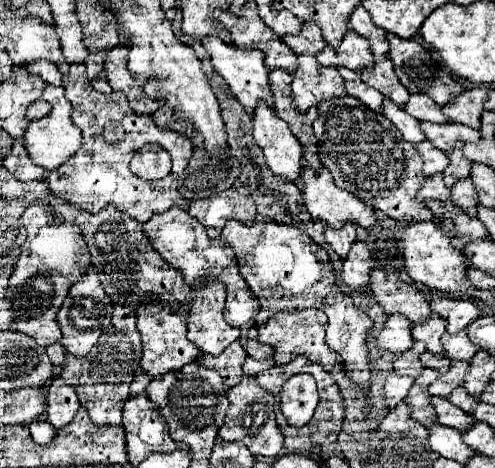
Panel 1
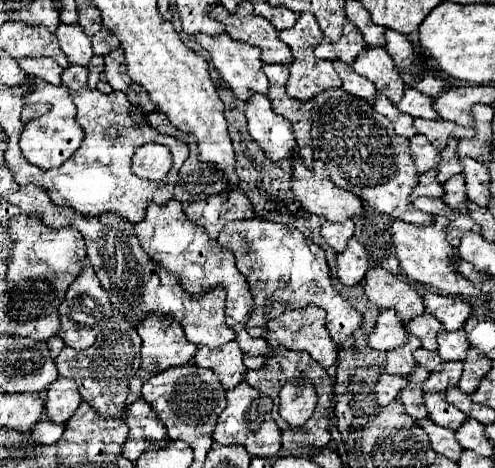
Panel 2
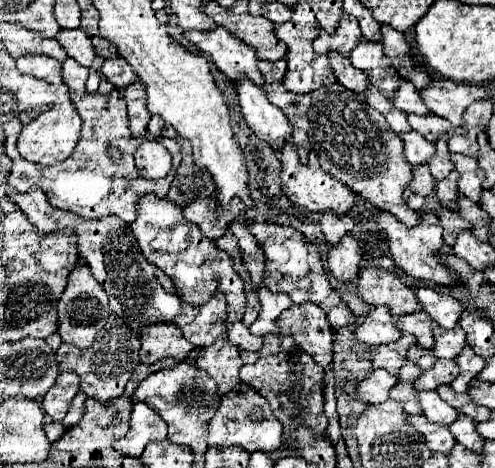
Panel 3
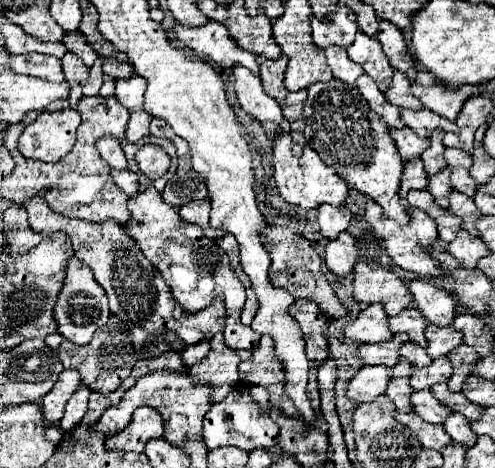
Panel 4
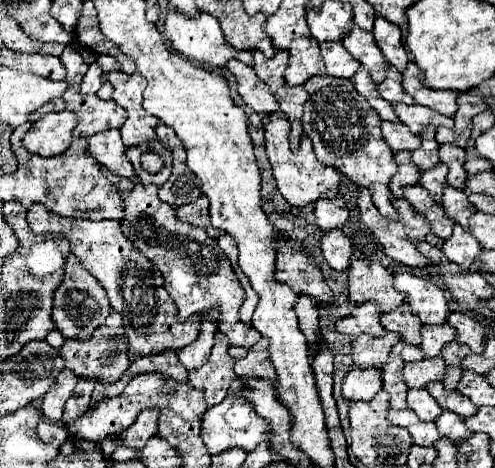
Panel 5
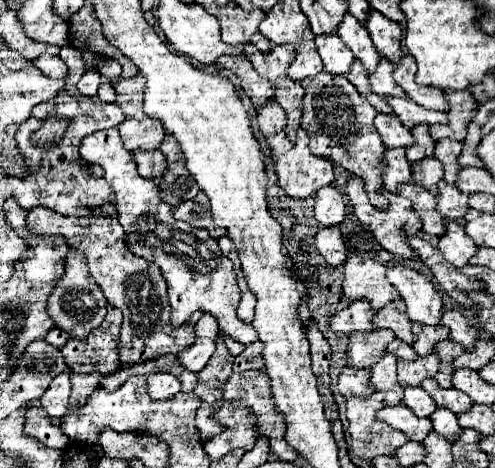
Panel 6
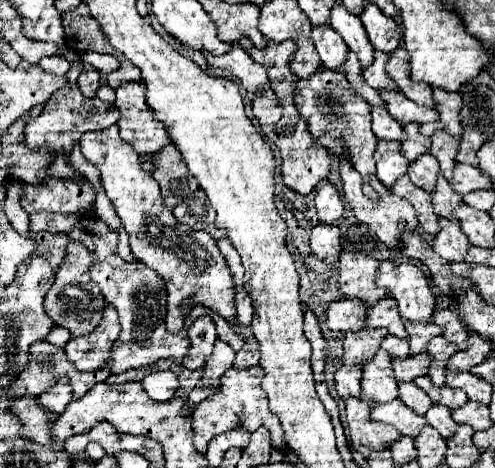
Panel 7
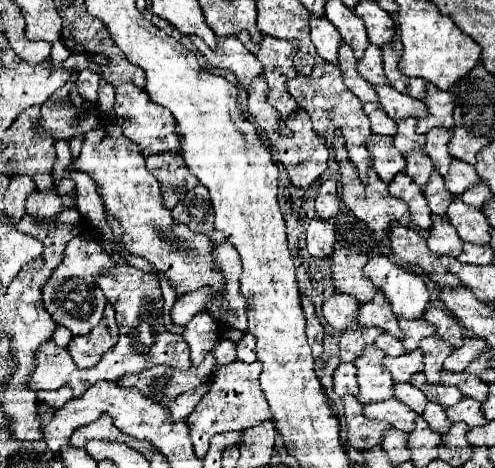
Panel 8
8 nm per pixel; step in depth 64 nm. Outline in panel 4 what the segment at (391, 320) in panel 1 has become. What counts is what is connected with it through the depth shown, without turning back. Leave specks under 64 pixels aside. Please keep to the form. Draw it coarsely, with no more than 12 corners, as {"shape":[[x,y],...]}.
{"shape":[[370,304],[346,328],[354,342],[392,338],[388,316]]}

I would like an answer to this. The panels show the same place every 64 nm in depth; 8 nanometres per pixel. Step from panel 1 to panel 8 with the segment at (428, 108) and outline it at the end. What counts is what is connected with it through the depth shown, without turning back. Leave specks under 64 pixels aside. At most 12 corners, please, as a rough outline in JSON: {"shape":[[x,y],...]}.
{"shape":[[368,44],[358,72],[370,84],[388,84],[380,48]]}

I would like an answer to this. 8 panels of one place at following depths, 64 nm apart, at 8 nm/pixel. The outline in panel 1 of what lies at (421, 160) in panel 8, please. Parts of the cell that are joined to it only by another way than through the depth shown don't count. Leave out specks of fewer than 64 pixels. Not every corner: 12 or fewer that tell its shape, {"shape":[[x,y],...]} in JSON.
{"shape":[[470,178],[456,180],[450,202],[472,210],[478,206]]}

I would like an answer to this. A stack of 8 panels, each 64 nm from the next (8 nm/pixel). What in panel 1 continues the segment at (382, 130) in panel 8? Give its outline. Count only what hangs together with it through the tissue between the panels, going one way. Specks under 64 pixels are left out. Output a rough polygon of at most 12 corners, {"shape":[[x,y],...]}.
{"shape":[[428,140],[414,146],[420,152],[424,176],[442,172],[448,156]]}

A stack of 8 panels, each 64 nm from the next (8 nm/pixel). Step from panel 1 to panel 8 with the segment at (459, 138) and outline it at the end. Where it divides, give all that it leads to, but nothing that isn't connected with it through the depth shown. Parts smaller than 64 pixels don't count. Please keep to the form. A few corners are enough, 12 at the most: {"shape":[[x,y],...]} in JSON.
{"shape":[[374,86],[392,120],[426,116],[424,104],[392,86]]}

